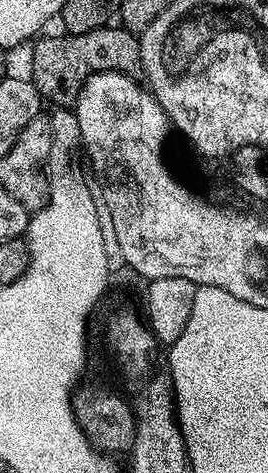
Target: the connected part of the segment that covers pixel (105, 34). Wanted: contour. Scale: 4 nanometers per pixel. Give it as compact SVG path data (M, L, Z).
M118 24L102 26L98 30L83 34L61 36L62 38L46 37L39 37L33 43L34 59L30 62L34 69L32 81L43 99L47 103L55 102L53 105L58 108L73 107L77 103L78 93L82 91L82 85L93 74L102 70L117 70L119 73L130 74L137 71L142 64L139 35Z

